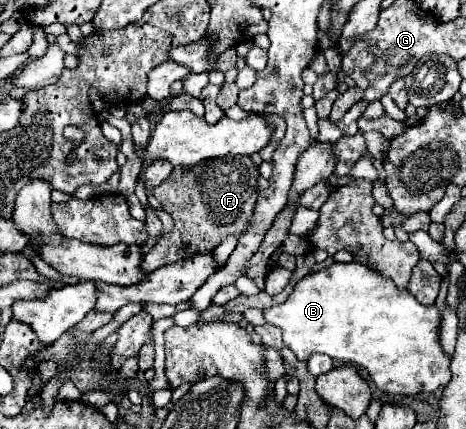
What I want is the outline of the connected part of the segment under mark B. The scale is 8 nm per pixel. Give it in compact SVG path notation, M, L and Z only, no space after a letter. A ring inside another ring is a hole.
M359 262L331 264L329 268L305 276L295 284L289 298L265 310L265 320L283 330L285 346L289 346L299 360L307 362L313 352L327 354L345 364L365 368L381 392L389 394L421 394L433 392L449 382L449 356L439 344L441 314L435 306L419 304L409 290L399 290L393 280L375 274L369 266Z

